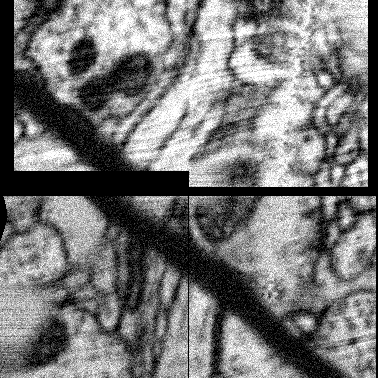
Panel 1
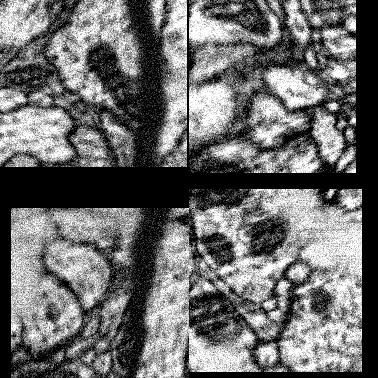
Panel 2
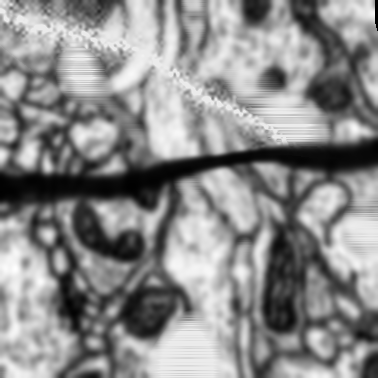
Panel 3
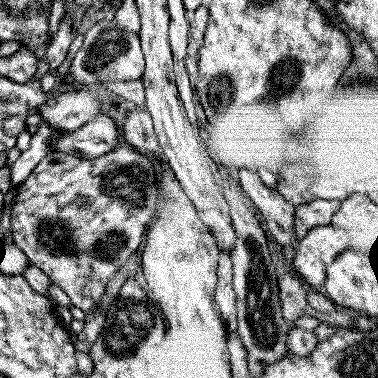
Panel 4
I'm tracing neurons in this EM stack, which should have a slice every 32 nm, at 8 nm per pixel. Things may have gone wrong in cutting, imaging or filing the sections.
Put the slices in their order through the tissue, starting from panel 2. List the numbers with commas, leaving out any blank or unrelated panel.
2, 4, 3, 1

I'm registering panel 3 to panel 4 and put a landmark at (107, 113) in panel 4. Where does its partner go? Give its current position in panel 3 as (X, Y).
(119, 152)

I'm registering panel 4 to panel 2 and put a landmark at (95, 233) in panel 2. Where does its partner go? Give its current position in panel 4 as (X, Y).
(310, 218)

